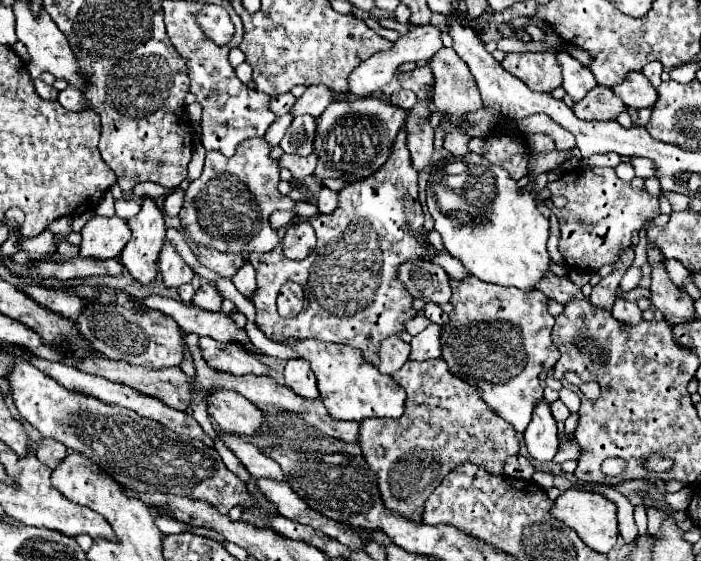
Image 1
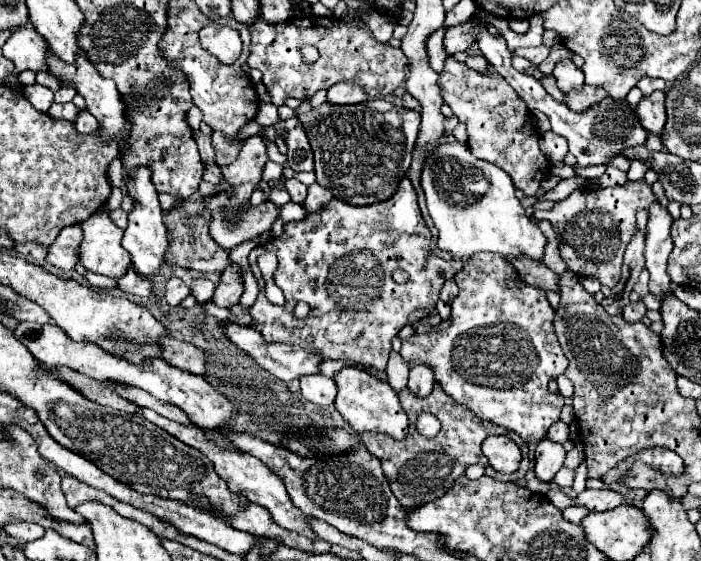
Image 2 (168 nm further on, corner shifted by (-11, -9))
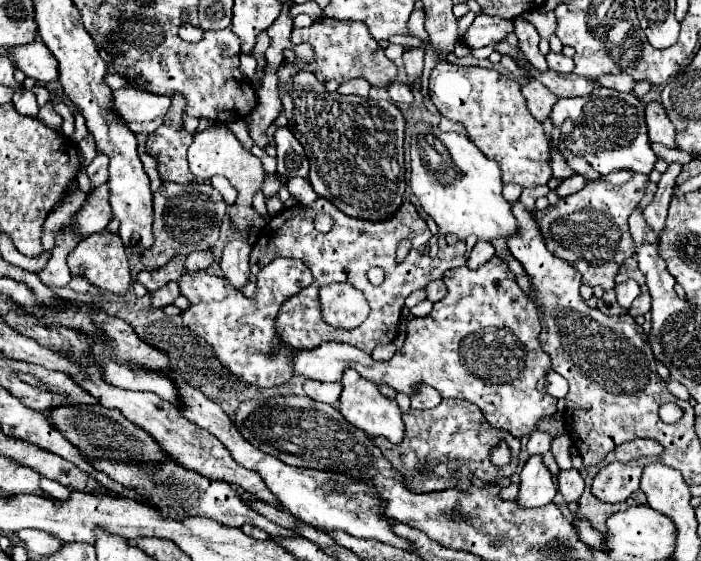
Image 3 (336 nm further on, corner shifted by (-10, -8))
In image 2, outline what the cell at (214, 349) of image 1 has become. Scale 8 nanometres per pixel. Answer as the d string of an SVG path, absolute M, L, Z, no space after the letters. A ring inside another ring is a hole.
M165 339L163 347L167 347L167 363L173 367L179 367L183 371L189 371L193 375L203 375L207 371L207 351L199 349L195 345L183 343L179 339Z

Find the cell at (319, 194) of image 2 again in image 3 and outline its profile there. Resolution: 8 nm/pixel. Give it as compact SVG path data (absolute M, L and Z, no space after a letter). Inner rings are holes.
M288 178L286 188L288 188L288 192L290 192L298 202L302 202L304 206L312 204L312 202L318 198L318 194L314 194L310 182L304 180L304 178Z

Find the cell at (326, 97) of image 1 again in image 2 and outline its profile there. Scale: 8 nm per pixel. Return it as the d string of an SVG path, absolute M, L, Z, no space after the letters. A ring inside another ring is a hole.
M339 83L327 91L327 103L331 105L355 105L365 99L367 95L363 93L363 89L355 87L353 83Z

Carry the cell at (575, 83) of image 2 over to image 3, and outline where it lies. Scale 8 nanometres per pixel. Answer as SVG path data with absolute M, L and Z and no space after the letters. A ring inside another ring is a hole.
M548 52L546 54L546 62L548 62L548 68L558 70L558 72L572 72L574 70L574 60L572 58L566 58L564 54Z

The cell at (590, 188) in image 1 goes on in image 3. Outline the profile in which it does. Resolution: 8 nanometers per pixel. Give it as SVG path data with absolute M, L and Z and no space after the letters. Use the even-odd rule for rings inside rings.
M634 174L622 186L614 186L606 180L588 180L580 192L560 198L558 204L548 206L546 210L536 210L534 218L540 226L546 248L554 256L570 260L570 264L582 274L582 284L592 288L600 286L604 290L616 286L614 274L618 272L618 266L622 266L628 256L634 256L634 240L628 230L628 216L644 198L646 182L648 176L644 174Z

